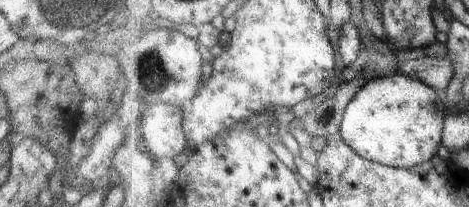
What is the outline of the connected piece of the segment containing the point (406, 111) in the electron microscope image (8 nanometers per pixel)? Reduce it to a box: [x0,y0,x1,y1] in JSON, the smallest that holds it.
[340,74,447,168]

